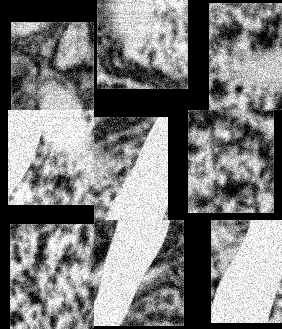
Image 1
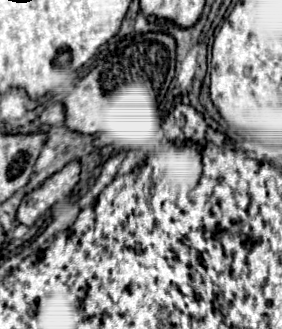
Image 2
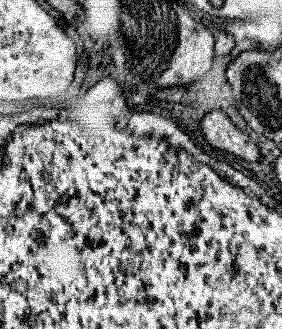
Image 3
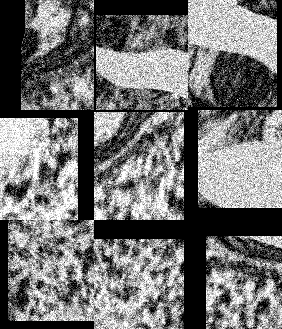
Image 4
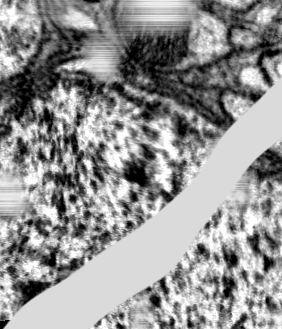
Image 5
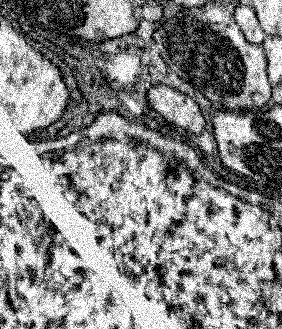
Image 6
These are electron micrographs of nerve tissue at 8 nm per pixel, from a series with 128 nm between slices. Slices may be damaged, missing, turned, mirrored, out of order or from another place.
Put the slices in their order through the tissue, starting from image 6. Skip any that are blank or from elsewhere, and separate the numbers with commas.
6, 4, 1, 3, 2, 5

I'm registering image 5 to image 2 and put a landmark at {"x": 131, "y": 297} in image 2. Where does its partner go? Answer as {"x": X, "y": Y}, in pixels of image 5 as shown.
{"x": 213, "y": 271}

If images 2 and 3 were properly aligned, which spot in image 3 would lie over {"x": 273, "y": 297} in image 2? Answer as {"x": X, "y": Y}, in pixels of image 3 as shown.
{"x": 30, "y": 259}

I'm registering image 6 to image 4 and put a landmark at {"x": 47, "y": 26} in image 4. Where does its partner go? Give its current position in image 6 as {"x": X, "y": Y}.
{"x": 248, "y": 150}

